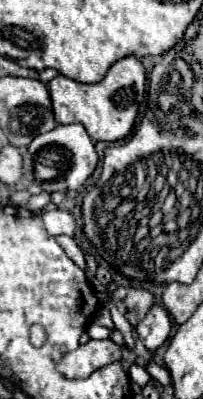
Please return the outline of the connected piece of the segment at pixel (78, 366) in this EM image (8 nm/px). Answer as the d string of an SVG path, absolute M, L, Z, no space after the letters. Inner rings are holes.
M112 339L88 341L86 345L80 345L76 351L66 353L58 363L58 371L68 379L84 379L92 375L96 369L120 359L122 347L116 345Z

